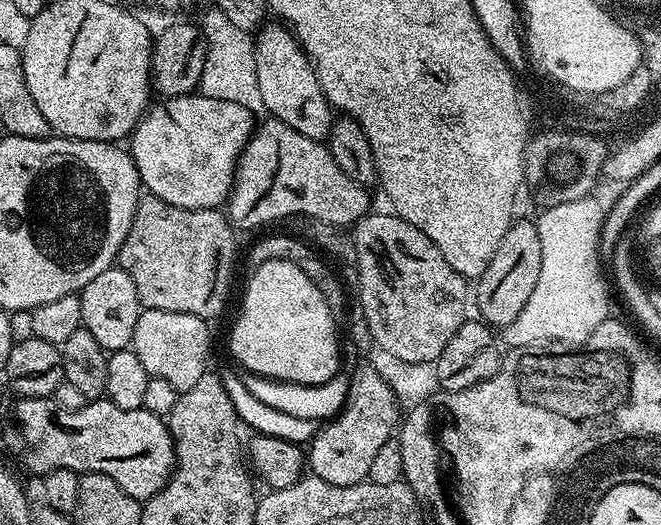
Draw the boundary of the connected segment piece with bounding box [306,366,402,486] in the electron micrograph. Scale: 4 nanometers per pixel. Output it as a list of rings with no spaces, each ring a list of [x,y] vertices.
[[[371,366],[351,373],[348,397],[338,415],[327,421],[310,441],[306,464],[311,475],[322,478],[334,486],[354,486],[368,480],[368,471],[378,455],[378,449],[393,439],[401,419],[402,410],[390,384]]]

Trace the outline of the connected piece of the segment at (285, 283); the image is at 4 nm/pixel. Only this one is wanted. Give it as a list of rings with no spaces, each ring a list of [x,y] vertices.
[[[267,260],[265,264],[255,265],[254,271],[256,271],[256,273],[249,278],[248,289],[244,292],[244,305],[240,308],[240,317],[237,318],[236,325],[232,328],[232,337],[228,340],[228,348],[232,351],[233,358],[241,364],[241,369],[243,369],[244,372],[253,372],[259,376],[268,376],[272,380],[285,380],[291,384],[325,384],[331,376],[335,376],[341,371],[340,344],[336,341],[337,317],[330,310],[326,298],[322,298],[318,286],[303,272],[303,270],[301,270],[301,268],[294,266],[294,262]]]

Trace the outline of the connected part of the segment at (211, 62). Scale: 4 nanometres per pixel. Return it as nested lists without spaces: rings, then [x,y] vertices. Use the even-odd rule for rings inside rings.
[[[209,7],[200,28],[207,46],[204,55],[202,78],[200,79],[201,95],[218,98],[220,101],[237,102],[246,106],[254,114],[264,109],[262,92],[258,87],[256,50],[253,35],[244,29],[234,26],[232,21],[218,7]]]

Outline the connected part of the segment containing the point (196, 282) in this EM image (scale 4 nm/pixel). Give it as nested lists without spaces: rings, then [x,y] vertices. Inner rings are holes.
[[[144,194],[136,207],[126,242],[120,247],[118,267],[130,274],[141,309],[174,310],[178,314],[213,318],[228,300],[228,279],[236,260],[235,235],[223,211],[170,206],[162,198]]]

